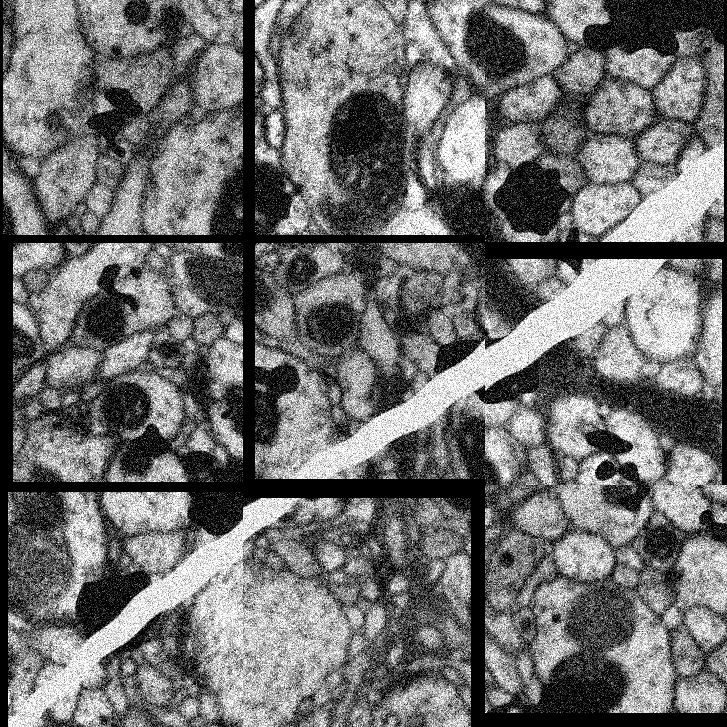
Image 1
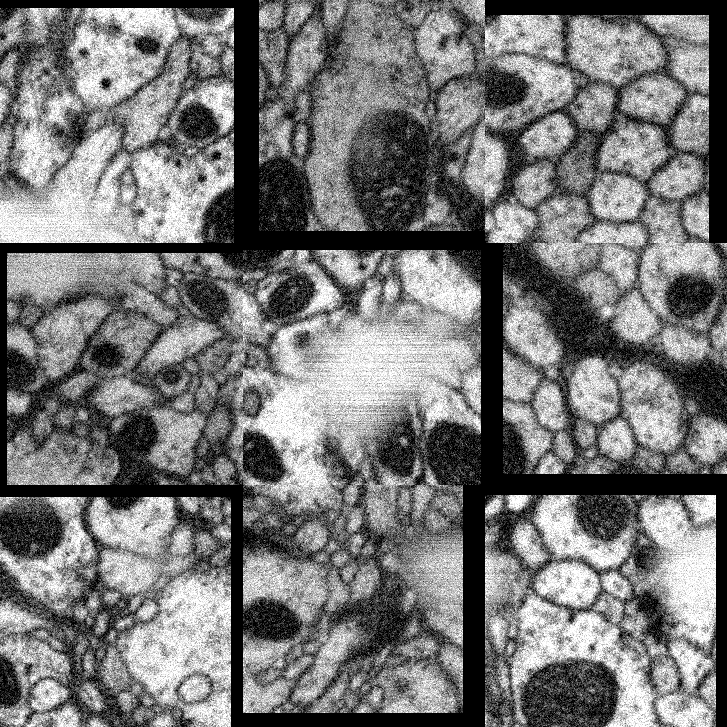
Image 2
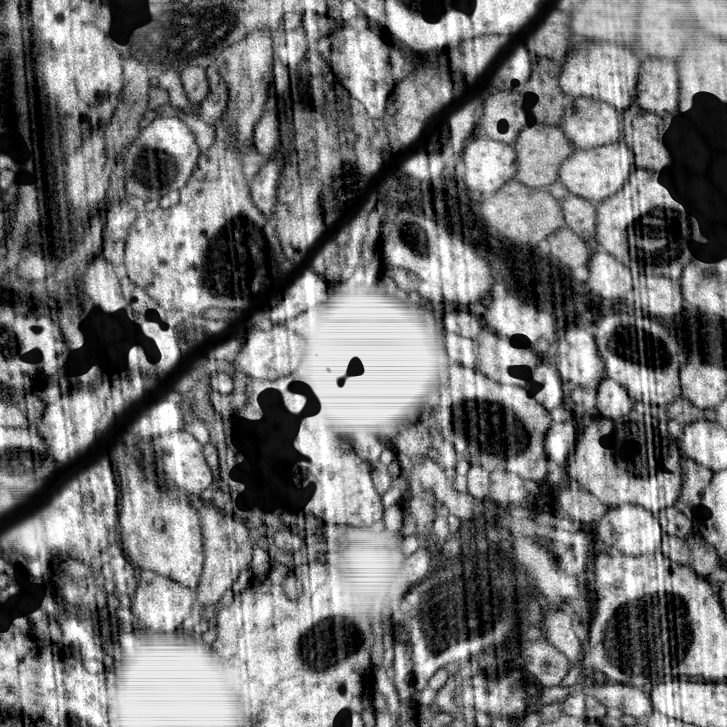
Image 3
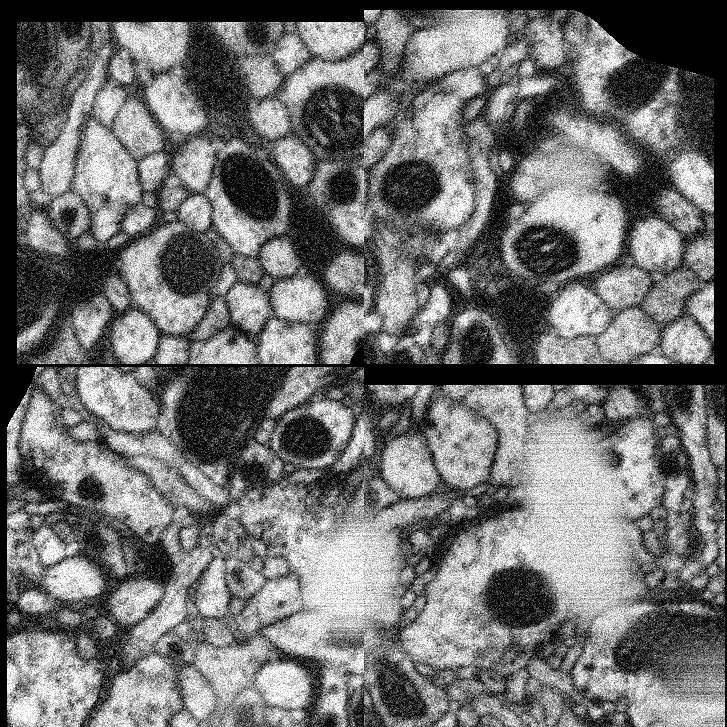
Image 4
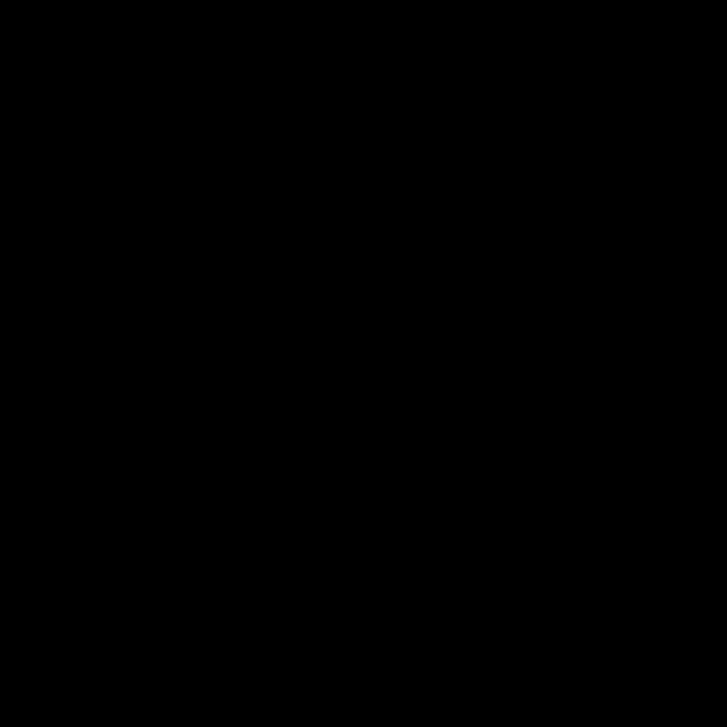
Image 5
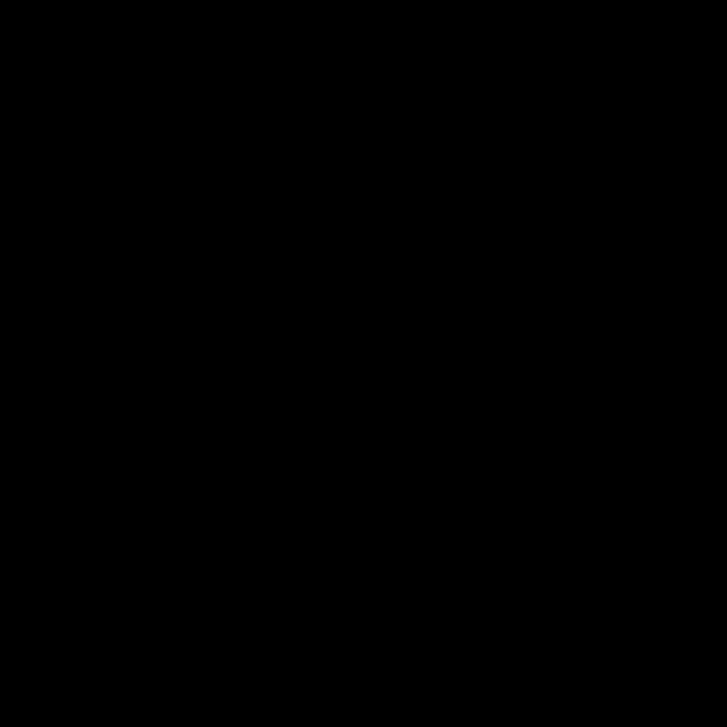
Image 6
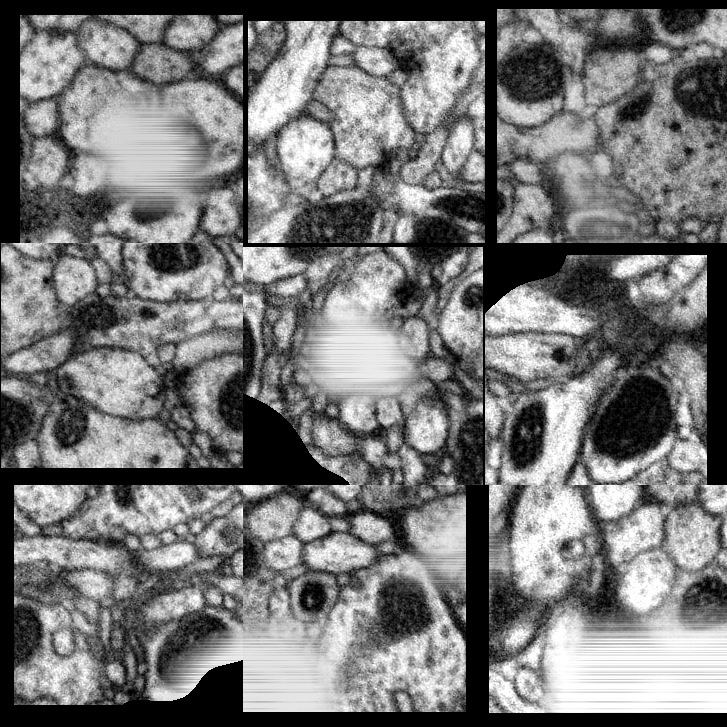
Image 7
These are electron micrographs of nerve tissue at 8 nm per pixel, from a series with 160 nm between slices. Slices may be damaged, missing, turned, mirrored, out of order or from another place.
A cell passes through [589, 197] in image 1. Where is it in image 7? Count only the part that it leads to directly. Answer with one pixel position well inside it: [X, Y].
[48, 65]

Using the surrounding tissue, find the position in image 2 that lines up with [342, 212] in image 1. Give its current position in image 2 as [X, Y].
[356, 221]

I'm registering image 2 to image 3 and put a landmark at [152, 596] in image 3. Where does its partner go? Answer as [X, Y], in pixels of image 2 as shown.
[103, 570]

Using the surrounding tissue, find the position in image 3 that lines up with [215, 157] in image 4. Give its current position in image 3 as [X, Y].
[598, 348]

